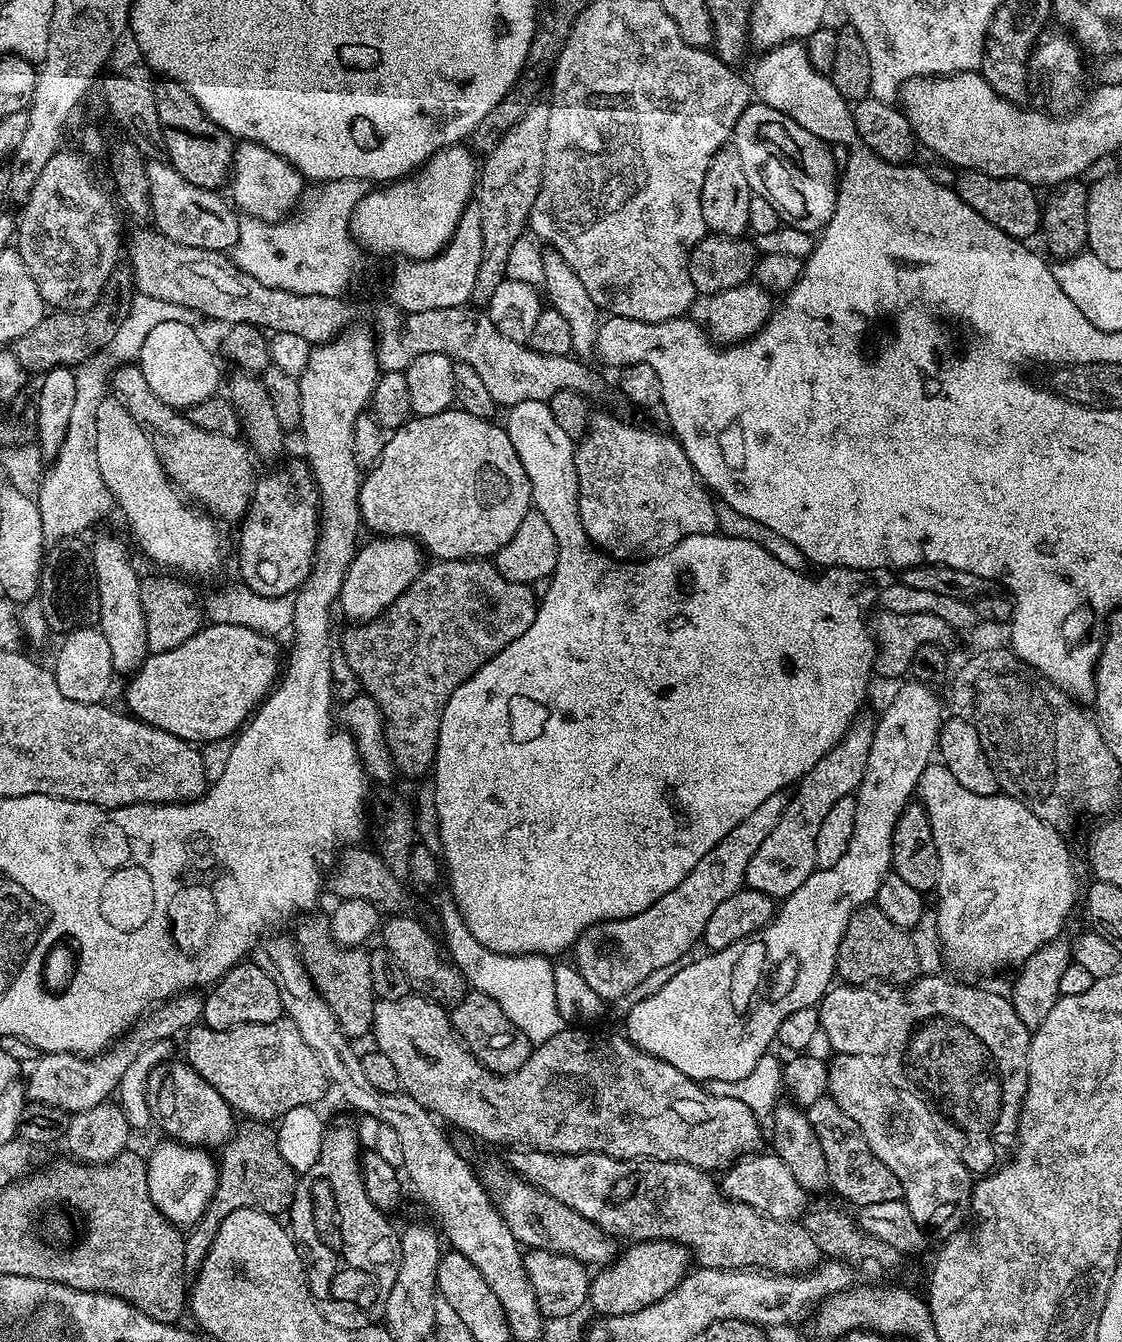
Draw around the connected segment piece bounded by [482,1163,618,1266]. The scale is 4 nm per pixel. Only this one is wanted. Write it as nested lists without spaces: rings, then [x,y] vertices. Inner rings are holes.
[[[503,1163],[500,1164],[485,1166],[484,1172],[482,1171],[482,1183],[488,1189],[496,1209],[503,1214],[506,1226],[510,1226],[510,1234],[514,1234],[520,1245],[528,1250],[541,1248],[573,1256],[575,1260],[581,1260],[585,1266],[605,1266],[617,1259],[617,1241],[597,1224],[582,1218],[582,1214],[578,1214],[578,1210],[570,1210],[566,1202],[550,1198],[550,1194],[538,1190],[530,1182],[522,1179],[517,1172],[513,1172]]]

